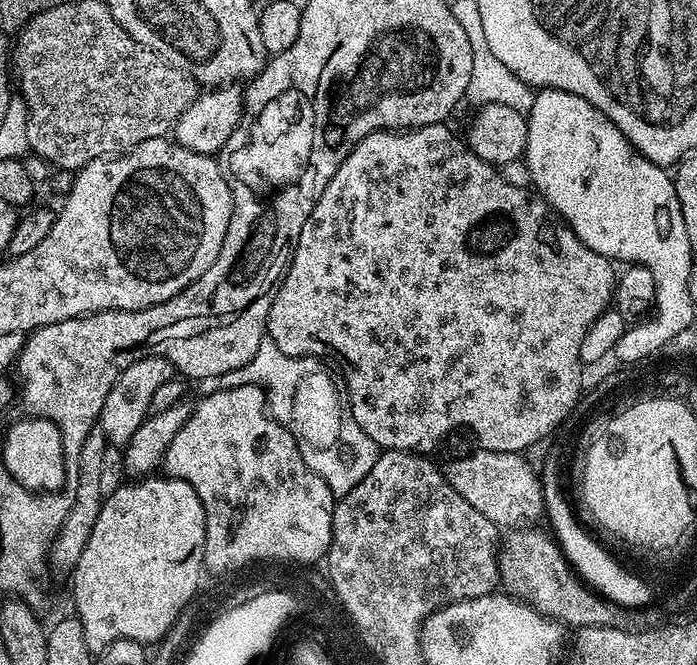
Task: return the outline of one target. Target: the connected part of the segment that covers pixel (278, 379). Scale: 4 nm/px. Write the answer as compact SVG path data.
M265 342L251 362L230 374L217 376L214 384L217 389L259 384L264 390L269 412L296 437L306 466L310 466L310 470L314 470L314 474L321 476L326 486L330 486L333 497L339 498L354 490L354 486L370 474L378 449L362 426L350 418L350 409L342 399L341 389L338 384L336 389L323 362L316 356L287 356L278 350L276 344Z

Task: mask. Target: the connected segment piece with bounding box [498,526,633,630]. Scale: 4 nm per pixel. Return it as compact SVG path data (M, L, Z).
M528 526L523 530L509 531L505 540L503 537L498 552L500 584L508 587L505 589L511 595L529 604L535 612L541 612L569 629L579 630L590 626L631 629L633 613L605 599L584 583L579 573L572 568L571 562L564 557L555 539L547 531L539 532L538 529Z

